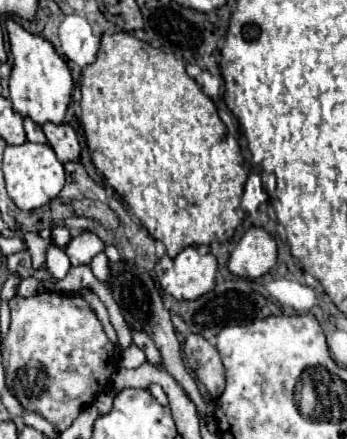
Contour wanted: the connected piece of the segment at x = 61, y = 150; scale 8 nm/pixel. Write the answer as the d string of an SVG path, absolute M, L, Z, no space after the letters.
M44 124L42 130L48 138L48 144L52 146L52 150L56 152L56 156L62 164L76 162L80 158L80 144L78 144L78 138L76 138L76 132L72 126L68 126L68 124Z

